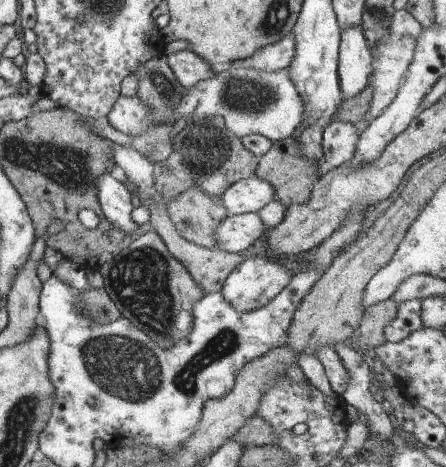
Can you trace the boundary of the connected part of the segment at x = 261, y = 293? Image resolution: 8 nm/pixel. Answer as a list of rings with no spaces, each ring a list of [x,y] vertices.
[[[255,257],[244,259],[244,261],[234,269],[227,277],[222,287],[221,293],[224,300],[231,304],[238,312],[256,311],[268,304],[277,294],[280,294],[291,280],[294,270],[287,270],[282,264],[274,262],[274,257],[270,260]]]

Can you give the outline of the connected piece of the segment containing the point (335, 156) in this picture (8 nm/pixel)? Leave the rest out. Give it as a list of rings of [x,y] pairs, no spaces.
[[[334,120],[323,132],[326,167],[338,168],[352,162],[359,140],[354,123]]]

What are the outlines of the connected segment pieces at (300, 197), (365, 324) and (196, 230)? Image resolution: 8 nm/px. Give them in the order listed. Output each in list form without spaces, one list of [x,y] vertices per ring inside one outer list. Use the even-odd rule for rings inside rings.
[[[292,137],[276,141],[272,148],[269,148],[268,152],[258,159],[255,175],[273,186],[274,200],[286,208],[291,205],[304,204],[312,196],[314,184],[324,171],[318,163],[301,152],[300,143]]]
[[[390,298],[376,303],[363,312],[358,334],[360,342],[372,348],[383,345],[387,340],[383,328],[396,316],[398,303]]]
[[[191,187],[175,199],[166,201],[165,207],[171,221],[185,239],[196,246],[209,249],[217,246],[215,230],[218,228],[220,222],[228,215],[220,197],[208,196],[208,193],[205,193],[203,190]]]

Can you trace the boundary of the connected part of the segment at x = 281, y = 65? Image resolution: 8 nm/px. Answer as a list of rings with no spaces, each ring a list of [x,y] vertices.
[[[295,36],[278,39],[275,43],[264,45],[252,56],[235,63],[236,68],[256,69],[264,72],[280,72],[287,69],[292,62],[295,53]]]

